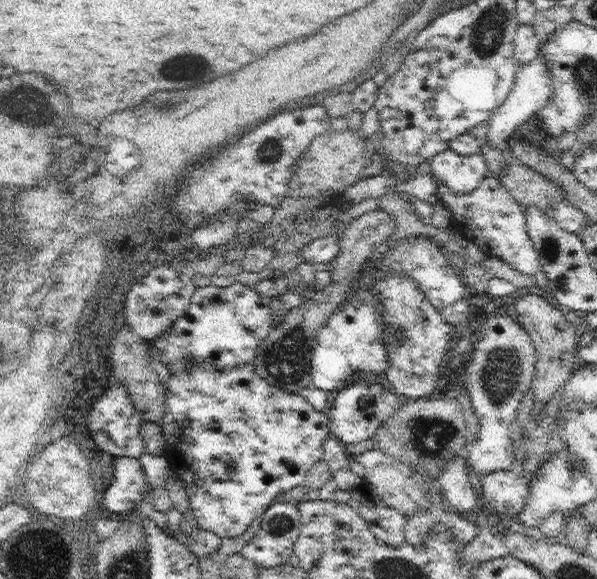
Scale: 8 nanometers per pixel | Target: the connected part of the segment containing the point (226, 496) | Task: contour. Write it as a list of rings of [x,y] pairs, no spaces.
[[[249,363],[247,366],[241,366],[241,368],[230,368],[222,371],[209,365],[190,364],[176,373],[164,375],[164,379],[166,382],[166,411],[161,425],[164,437],[169,442],[169,446],[165,450],[167,452],[166,458],[170,463],[172,472],[183,479],[185,483],[184,490],[189,497],[192,513],[198,521],[198,528],[213,531],[221,538],[237,539],[245,530],[254,530],[262,514],[271,503],[305,492],[305,480],[308,470],[313,464],[323,459],[323,448],[321,446],[323,446],[323,441],[332,434],[325,415],[314,406],[311,406],[308,398],[303,393],[290,393],[271,386],[269,382],[261,378],[261,375],[257,374],[254,368],[251,368]]]

